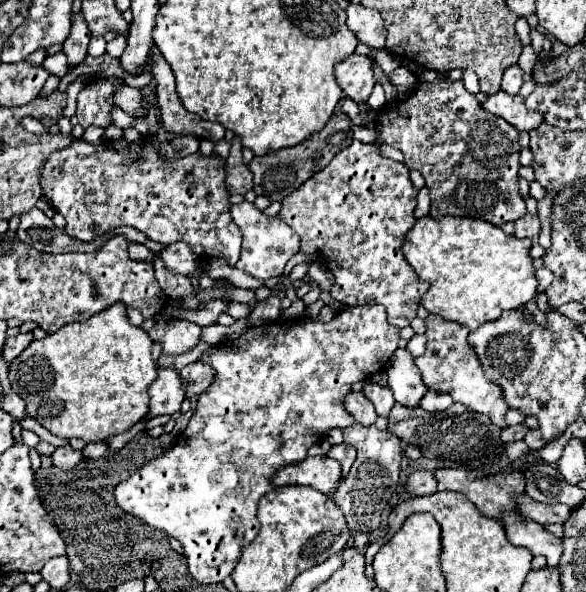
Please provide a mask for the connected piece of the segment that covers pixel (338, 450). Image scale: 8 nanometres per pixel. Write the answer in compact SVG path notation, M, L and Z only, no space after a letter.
M341 443L341 445L331 447L329 453L327 453L327 457L337 459L337 461L341 463L341 467L343 467L343 477L345 477L345 475L349 473L349 469L351 469L353 461L355 461L355 449L349 447L349 445L345 445L345 443Z

